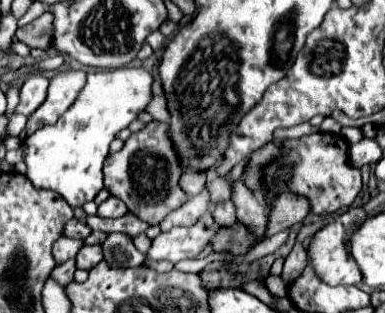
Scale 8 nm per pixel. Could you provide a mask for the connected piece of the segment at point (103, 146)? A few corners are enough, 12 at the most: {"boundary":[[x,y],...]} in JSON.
{"boundary":[[143,68],[89,72],[25,138],[35,188],[72,207],[103,188],[115,134],[151,100]]}

